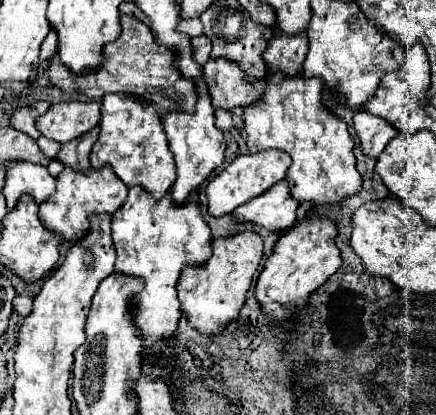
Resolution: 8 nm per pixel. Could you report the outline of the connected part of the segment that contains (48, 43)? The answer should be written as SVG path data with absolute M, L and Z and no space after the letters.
M51 31L47 35L47 39L43 41L43 47L41 47L41 61L49 61L57 51L57 33Z

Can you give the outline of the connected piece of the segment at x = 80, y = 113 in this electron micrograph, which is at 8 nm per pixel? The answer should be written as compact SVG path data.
M57 103L51 105L49 111L37 119L37 129L47 139L69 143L77 139L81 133L91 131L99 123L101 103Z

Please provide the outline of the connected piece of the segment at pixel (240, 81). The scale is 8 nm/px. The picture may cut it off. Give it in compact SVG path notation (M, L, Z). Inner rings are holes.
M209 59L203 67L203 77L215 109L255 105L265 89L263 83L247 83L239 65L233 65L233 61L227 59Z

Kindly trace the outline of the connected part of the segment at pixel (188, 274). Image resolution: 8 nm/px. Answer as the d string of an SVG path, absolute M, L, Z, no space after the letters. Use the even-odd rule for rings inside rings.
M243 231L233 237L213 241L213 255L203 267L189 267L179 279L177 293L181 309L187 315L189 325L199 329L203 337L219 335L229 323L239 317L245 303L245 295L251 287L253 275L259 269L263 257L263 241L255 231Z

